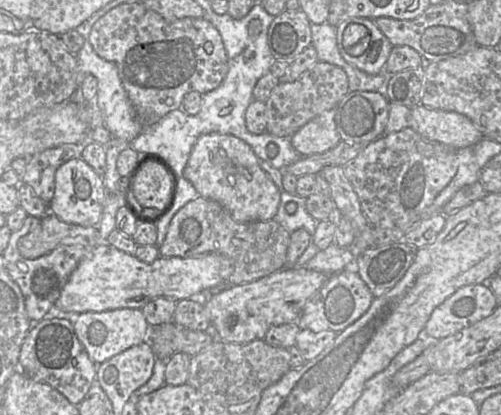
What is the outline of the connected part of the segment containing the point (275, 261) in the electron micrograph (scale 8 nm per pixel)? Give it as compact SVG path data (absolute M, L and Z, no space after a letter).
M198 196L180 208L171 219L165 240L159 246L162 257L193 258L217 253L233 264L226 284L240 285L263 278L286 266L290 232L275 220L241 223L217 201Z

